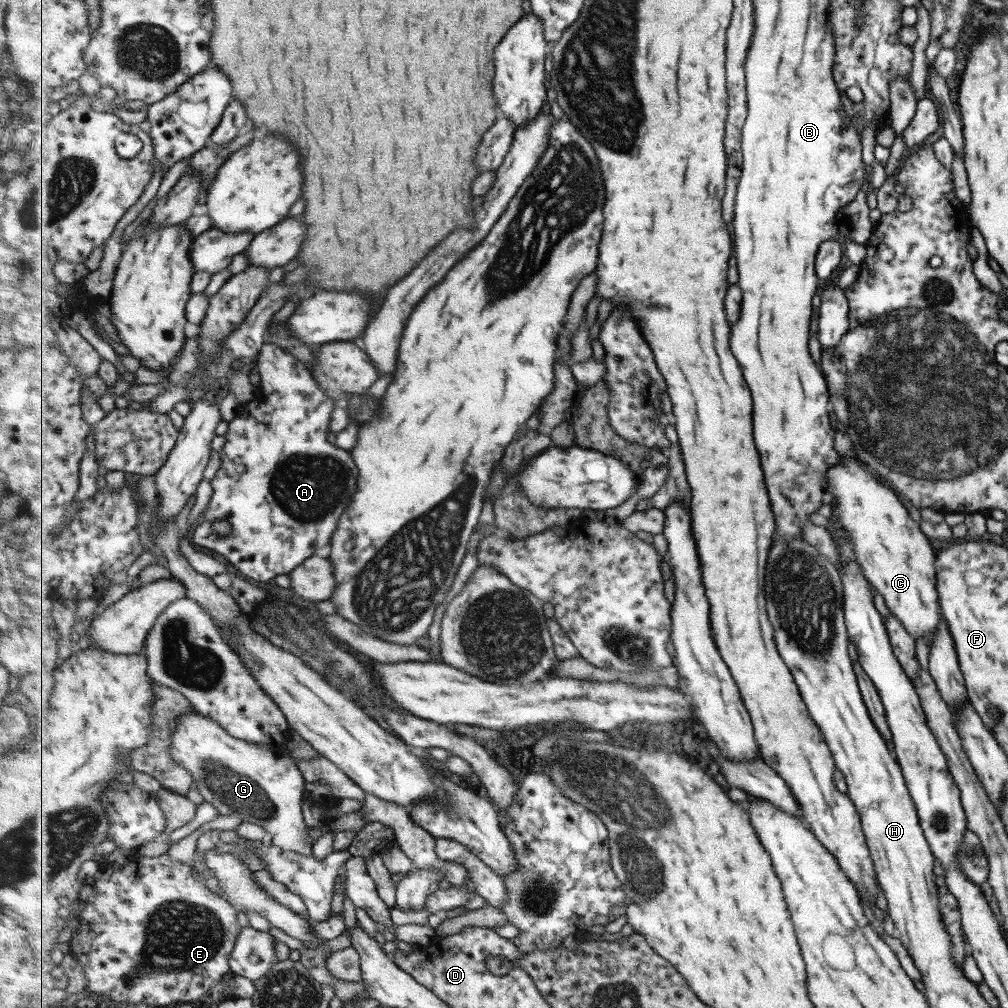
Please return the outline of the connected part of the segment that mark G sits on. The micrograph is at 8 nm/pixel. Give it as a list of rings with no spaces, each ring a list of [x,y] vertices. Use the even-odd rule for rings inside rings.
[[[191,713],[181,717],[181,724],[175,733],[173,756],[187,770],[194,772],[195,789],[203,795],[206,801],[216,806],[219,814],[236,815],[242,821],[253,822],[263,826],[269,834],[270,842],[284,851],[312,856],[315,846],[310,840],[310,825],[304,818],[306,803],[307,778],[300,769],[296,759],[290,754],[280,754],[265,750],[261,745],[254,745],[231,736],[218,722],[212,721],[205,715]]]

